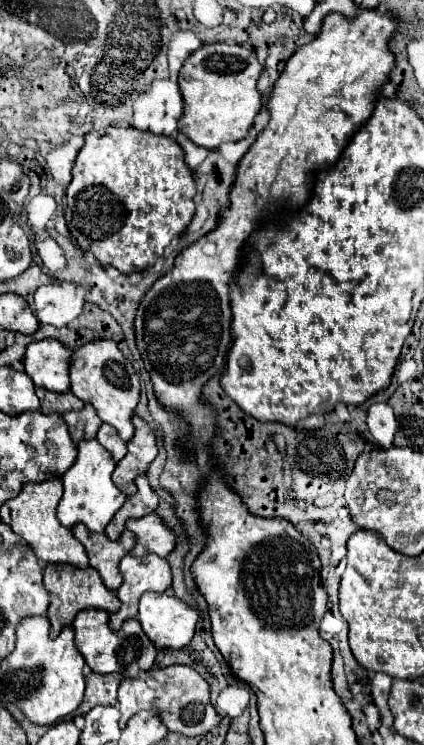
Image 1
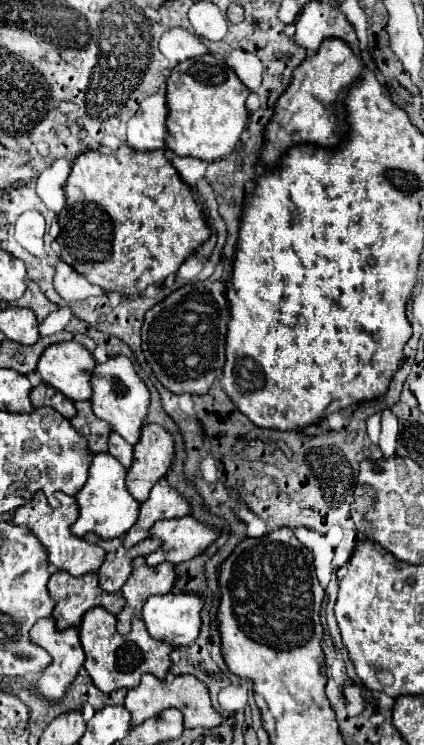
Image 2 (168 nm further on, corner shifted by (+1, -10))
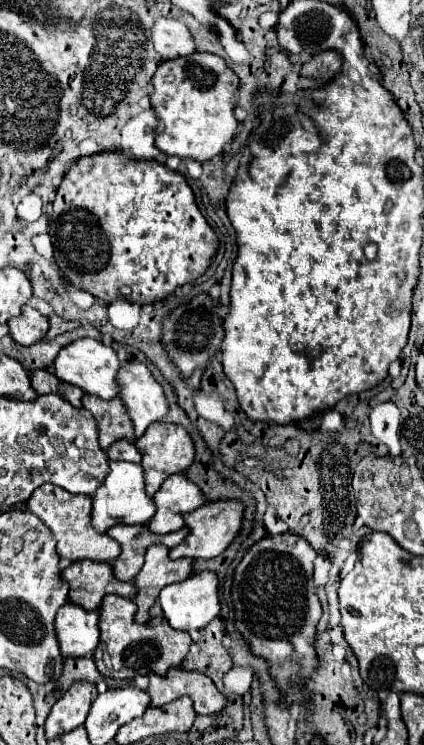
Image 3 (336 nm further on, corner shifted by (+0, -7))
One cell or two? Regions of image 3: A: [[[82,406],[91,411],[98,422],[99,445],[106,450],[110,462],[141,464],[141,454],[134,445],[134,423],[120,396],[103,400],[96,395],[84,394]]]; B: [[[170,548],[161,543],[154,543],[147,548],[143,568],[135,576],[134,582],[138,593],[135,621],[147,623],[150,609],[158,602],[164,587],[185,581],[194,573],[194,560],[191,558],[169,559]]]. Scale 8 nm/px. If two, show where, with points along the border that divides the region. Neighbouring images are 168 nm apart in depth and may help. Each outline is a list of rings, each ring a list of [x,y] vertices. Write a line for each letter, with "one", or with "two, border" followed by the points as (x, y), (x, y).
A: two, border (133, 444), (125, 438), (119, 438), (106, 450)
B: one

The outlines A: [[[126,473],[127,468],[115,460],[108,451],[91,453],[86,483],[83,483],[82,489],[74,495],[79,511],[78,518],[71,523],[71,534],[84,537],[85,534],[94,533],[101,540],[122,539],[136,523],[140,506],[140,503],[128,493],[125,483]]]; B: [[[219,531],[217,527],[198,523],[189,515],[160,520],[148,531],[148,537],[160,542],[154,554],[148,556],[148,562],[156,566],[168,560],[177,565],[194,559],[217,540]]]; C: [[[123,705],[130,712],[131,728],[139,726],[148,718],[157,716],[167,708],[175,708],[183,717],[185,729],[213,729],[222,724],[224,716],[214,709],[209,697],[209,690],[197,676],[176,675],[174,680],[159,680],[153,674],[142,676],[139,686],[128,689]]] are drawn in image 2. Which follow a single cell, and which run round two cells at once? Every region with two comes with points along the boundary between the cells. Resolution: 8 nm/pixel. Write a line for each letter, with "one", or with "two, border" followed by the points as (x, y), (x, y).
A: one
B: one
C: one

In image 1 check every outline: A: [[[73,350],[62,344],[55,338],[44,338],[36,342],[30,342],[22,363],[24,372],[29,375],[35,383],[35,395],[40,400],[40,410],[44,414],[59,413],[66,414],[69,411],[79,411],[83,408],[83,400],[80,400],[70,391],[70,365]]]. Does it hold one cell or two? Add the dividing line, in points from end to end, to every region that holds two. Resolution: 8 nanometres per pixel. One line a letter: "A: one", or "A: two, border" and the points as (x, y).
A: two, border (36, 387), (44, 387), (47, 390), (59, 393), (61, 391), (69, 391)

